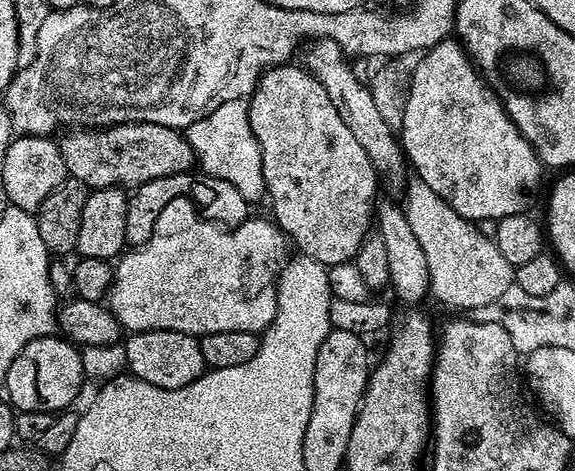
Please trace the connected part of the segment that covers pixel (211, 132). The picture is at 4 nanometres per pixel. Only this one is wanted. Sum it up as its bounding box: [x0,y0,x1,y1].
[185,97,266,203]

